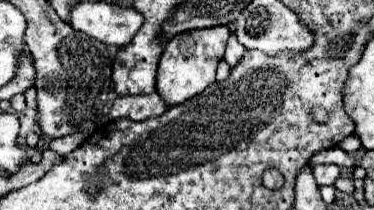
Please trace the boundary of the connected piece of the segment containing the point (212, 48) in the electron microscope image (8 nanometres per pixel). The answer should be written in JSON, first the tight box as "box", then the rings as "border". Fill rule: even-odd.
{"box":[157,26,231,106],"border":[[[215,26],[215,28],[203,28],[203,30],[191,30],[191,32],[177,34],[165,44],[159,70],[157,70],[157,92],[163,96],[163,100],[169,106],[181,104],[201,94],[207,86],[215,82],[215,70],[223,58],[229,36],[231,32],[227,26]]]}

